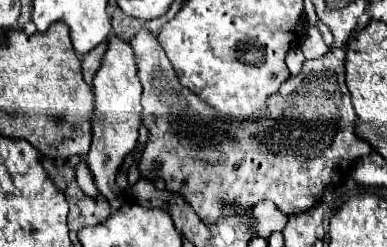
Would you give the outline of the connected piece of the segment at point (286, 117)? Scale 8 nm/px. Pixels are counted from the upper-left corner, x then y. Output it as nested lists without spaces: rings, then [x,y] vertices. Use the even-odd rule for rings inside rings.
[[[141,26],[141,30],[131,38],[131,46],[135,50],[137,74],[143,84],[143,124],[149,128],[149,140],[139,164],[141,174],[151,178],[155,162],[161,162],[157,178],[163,178],[167,190],[185,194],[193,210],[197,210],[197,214],[207,222],[215,222],[223,214],[223,206],[217,202],[221,198],[237,200],[239,214],[261,200],[273,200],[283,214],[307,212],[319,202],[319,194],[323,194],[327,184],[343,184],[353,168],[353,162],[371,152],[369,142],[355,134],[355,110],[345,86],[343,60],[339,60],[333,52],[317,60],[307,60],[301,74],[287,78],[287,82],[283,82],[269,98],[271,114],[267,118],[261,116],[227,122],[221,120],[221,114],[177,82],[165,50],[155,34],[151,34],[145,26]]]

